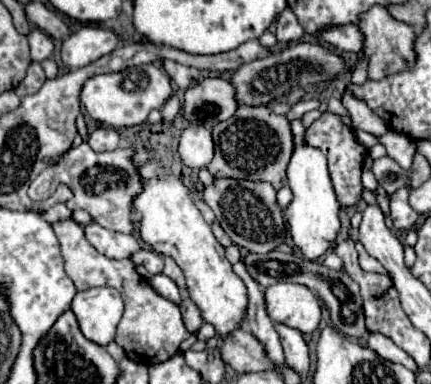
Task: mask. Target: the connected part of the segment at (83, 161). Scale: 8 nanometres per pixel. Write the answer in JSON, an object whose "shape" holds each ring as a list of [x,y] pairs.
{"shape":[[[83,141],[81,145],[73,147],[59,165],[51,165],[45,171],[55,173],[59,183],[71,187],[73,199],[65,203],[69,209],[85,209],[95,223],[111,231],[131,235],[135,231],[131,203],[135,201],[135,195],[143,191],[143,179],[139,175],[139,167],[133,161],[135,151],[137,145],[127,145],[127,147],[117,147],[115,151],[97,153],[89,147],[89,143]]]}

